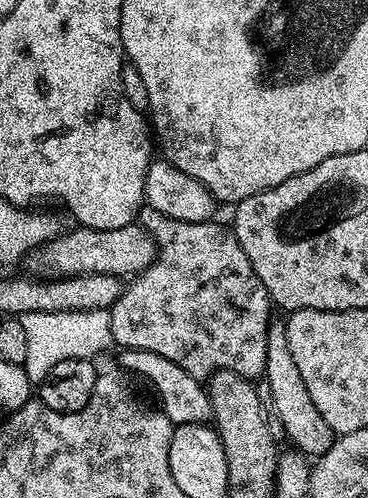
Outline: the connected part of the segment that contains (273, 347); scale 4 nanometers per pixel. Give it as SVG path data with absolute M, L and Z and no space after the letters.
M271 320L268 327L268 359L264 378L268 380L269 388L272 390L274 406L280 411L289 444L307 455L321 455L328 451L336 435L332 427L328 427L324 415L316 411L316 403L312 403L312 395L308 395L308 387L304 387L304 379L300 376L300 370L296 368L296 362L292 360L292 351L288 351L285 320Z

